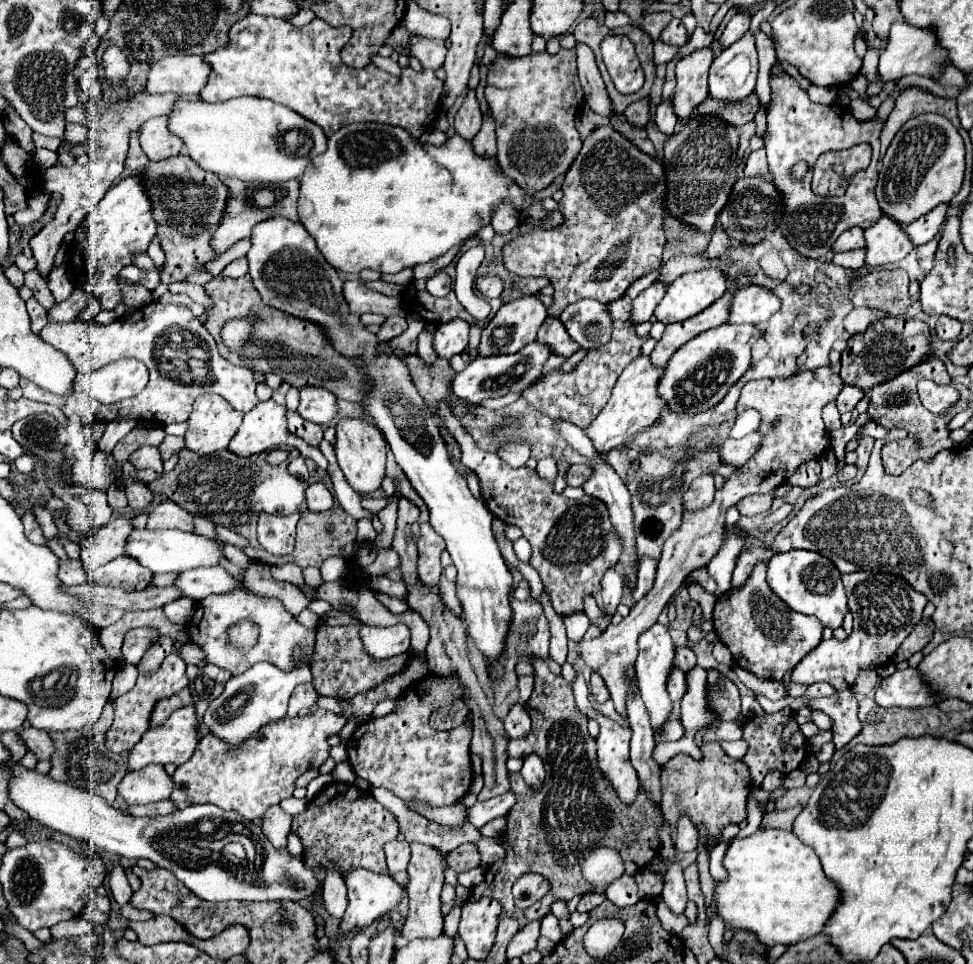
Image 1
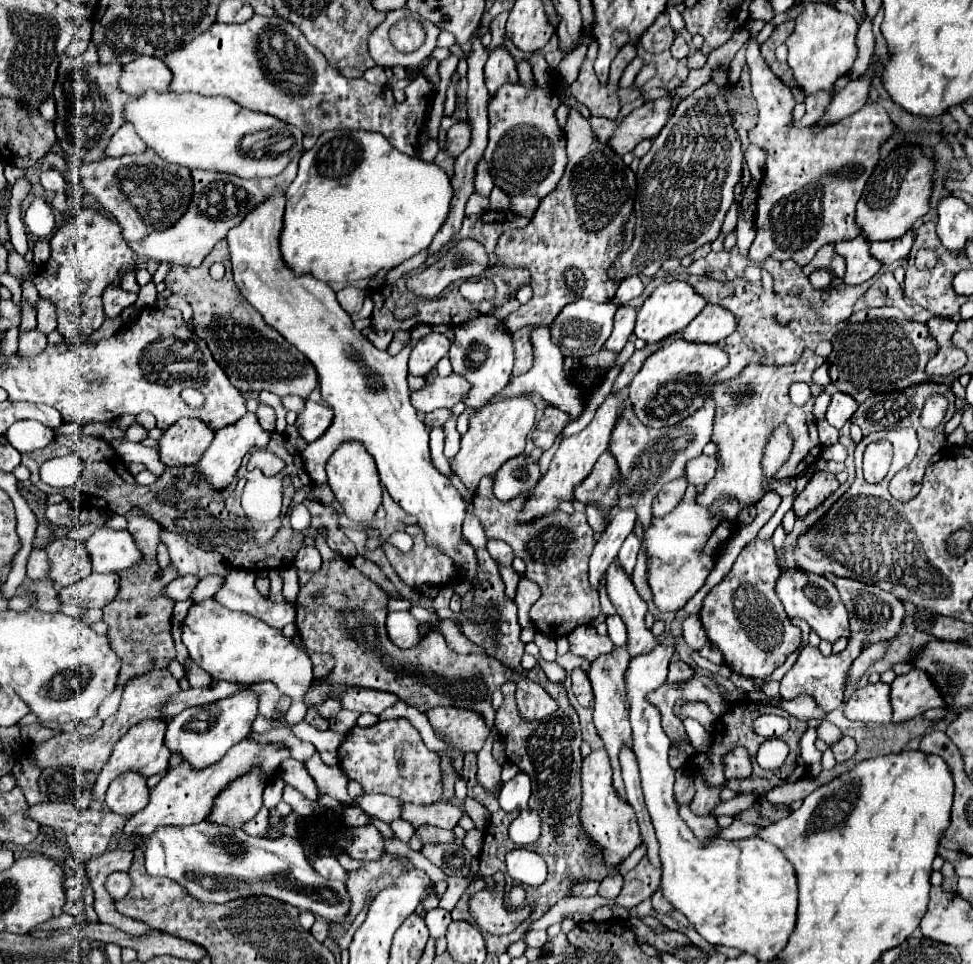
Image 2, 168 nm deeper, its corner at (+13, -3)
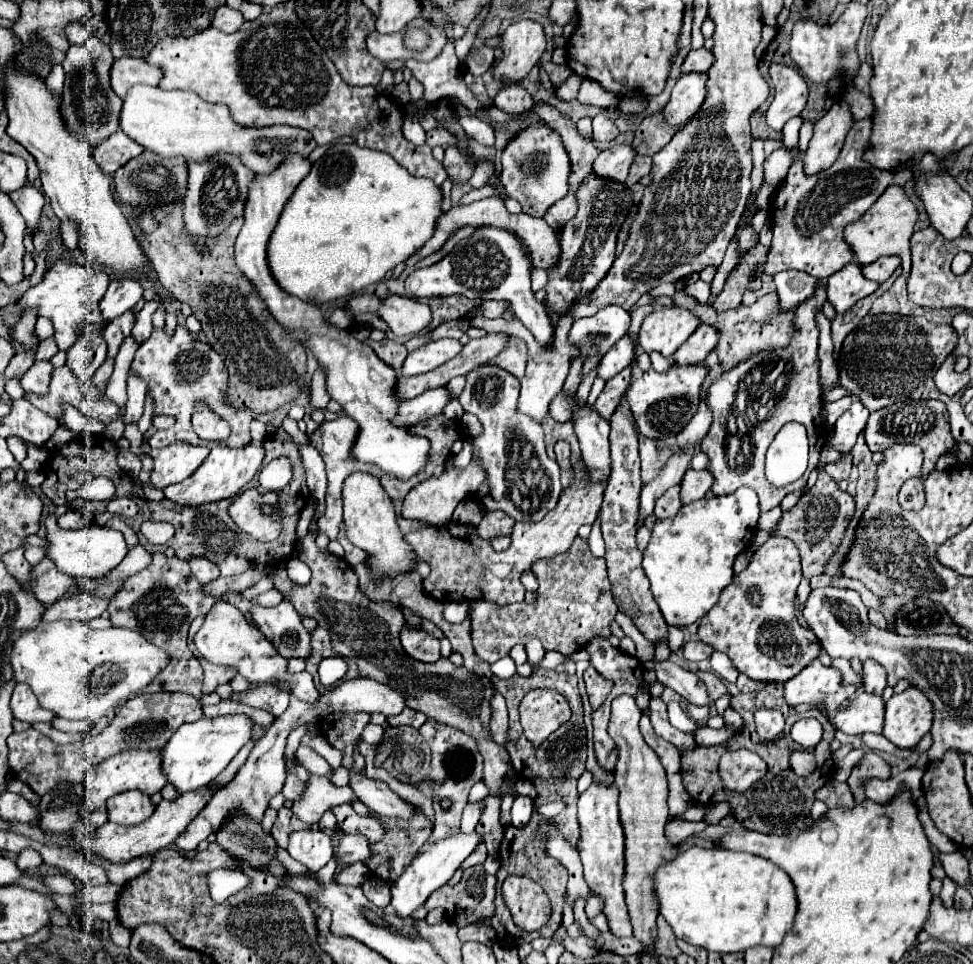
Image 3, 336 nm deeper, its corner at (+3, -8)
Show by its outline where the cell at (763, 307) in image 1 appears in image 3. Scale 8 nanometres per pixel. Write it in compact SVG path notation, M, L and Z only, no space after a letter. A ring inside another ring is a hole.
M699 325L697 331L677 349L677 355L673 355L673 361L681 363L681 365L705 361L705 355L709 355L709 351L713 351L713 347L717 347L719 337L721 335L719 335L719 331L715 331L715 327Z

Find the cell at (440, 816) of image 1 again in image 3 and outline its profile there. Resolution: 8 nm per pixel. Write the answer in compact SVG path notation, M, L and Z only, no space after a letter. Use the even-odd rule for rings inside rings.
M311 775L305 795L301 799L297 799L291 809L299 821L313 827L319 823L321 815L327 809L341 805L341 803L353 803L353 801L357 801L357 795L349 785L337 787L327 777Z

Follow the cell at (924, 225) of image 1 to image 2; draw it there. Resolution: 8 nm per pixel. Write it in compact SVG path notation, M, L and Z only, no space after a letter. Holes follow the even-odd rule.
M909 230L903 238L897 238L895 242L873 242L869 254L881 264L893 264L901 258L907 258L911 246L913 246L913 232Z

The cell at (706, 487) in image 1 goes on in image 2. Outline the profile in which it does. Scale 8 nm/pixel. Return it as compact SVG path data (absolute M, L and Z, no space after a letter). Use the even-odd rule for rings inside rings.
M685 478L667 482L667 484L659 490L659 494L655 496L655 500L653 500L653 516L659 518L659 516L669 514L669 512L679 504L679 500L683 498L685 488L687 488L687 480L685 480Z

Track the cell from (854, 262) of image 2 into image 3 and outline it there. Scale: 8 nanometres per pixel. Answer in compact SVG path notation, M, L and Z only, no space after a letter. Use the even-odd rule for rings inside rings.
M847 263L841 271L837 271L837 275L827 279L827 299L833 303L837 313L845 313L859 299L877 291L877 287L879 283L861 275L861 267L857 267L857 263Z

